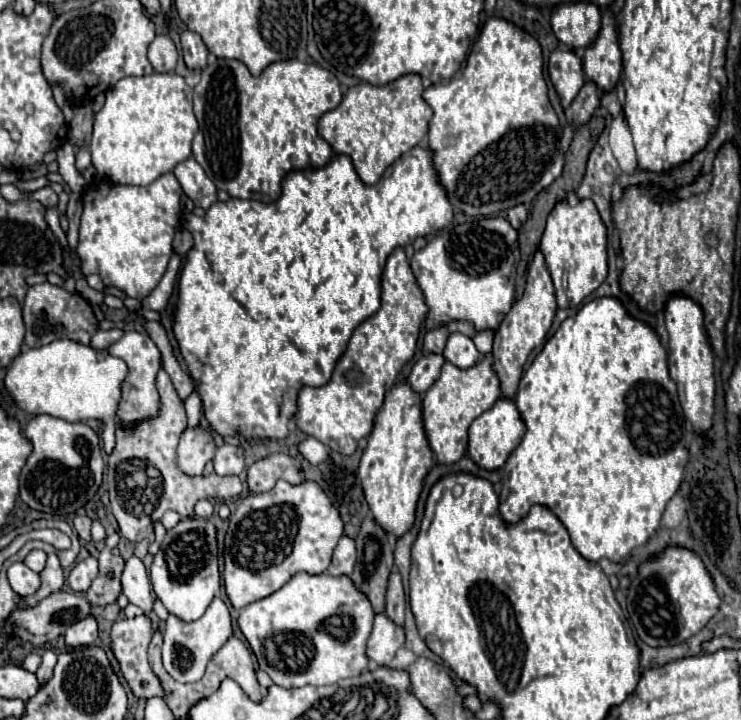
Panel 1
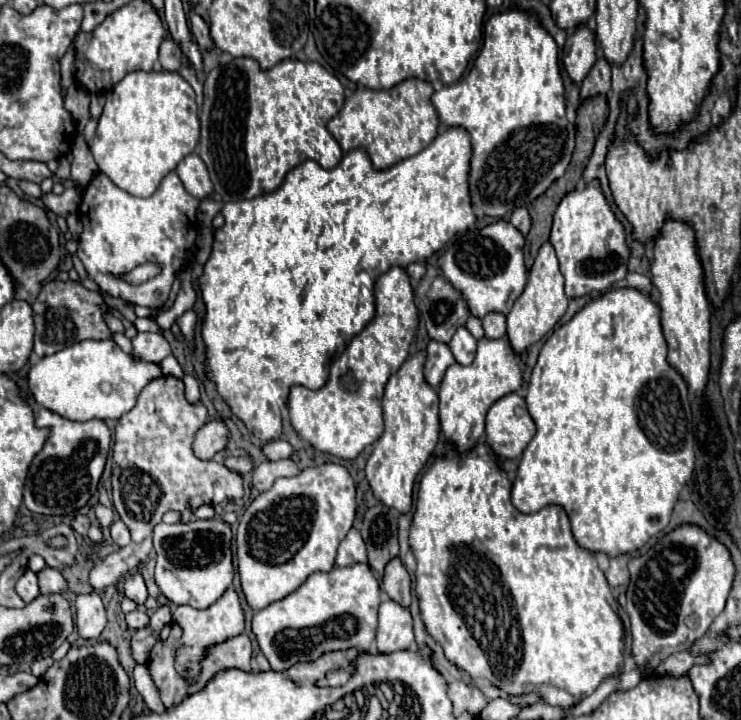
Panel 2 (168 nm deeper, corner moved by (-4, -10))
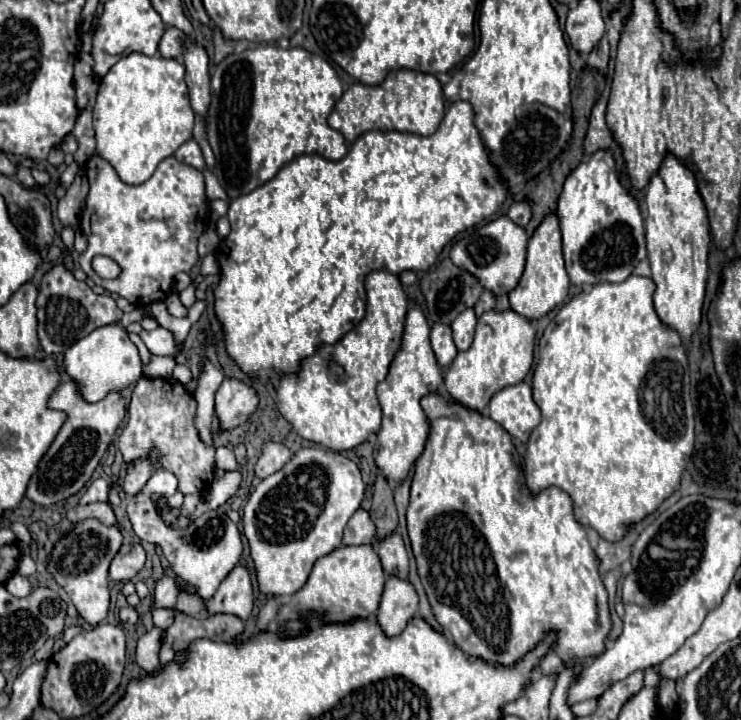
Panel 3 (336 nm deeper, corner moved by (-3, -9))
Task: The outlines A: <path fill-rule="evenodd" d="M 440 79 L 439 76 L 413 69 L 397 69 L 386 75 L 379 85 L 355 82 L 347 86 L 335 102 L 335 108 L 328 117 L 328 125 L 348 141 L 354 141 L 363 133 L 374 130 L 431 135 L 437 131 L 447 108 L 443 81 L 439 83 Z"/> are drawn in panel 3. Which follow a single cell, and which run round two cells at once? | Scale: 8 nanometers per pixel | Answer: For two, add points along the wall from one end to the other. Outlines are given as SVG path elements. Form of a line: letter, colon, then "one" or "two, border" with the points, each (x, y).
A: one

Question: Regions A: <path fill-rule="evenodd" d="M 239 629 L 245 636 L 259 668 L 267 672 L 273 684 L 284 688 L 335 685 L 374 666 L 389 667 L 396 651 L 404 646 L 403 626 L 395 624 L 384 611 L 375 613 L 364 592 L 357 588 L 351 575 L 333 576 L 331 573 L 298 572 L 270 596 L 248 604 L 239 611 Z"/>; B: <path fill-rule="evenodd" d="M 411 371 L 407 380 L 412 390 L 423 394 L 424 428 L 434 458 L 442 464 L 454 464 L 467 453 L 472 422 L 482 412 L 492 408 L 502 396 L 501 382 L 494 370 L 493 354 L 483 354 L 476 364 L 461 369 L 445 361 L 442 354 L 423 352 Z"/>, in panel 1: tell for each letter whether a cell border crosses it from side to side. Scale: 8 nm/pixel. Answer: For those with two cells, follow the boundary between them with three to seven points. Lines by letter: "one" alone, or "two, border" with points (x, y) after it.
A: two, border (375, 613), (372, 620), (372, 629), (366, 640), (365, 653), (370, 663)
B: two, border (444, 360), (439, 375), (426, 391), (422, 393)

